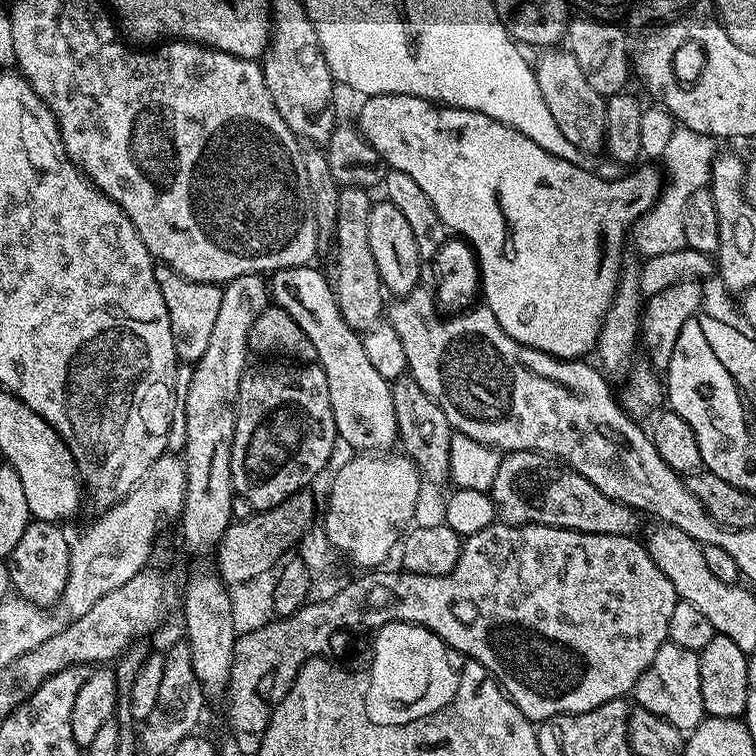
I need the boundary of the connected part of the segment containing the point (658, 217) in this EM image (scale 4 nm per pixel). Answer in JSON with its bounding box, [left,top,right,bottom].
[633,125,718,258]

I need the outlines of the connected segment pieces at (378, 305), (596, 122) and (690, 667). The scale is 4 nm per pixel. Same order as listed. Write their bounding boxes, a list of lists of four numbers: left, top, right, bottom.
[[334,188,386,333],[534,50,606,154],[634,642,706,734]]

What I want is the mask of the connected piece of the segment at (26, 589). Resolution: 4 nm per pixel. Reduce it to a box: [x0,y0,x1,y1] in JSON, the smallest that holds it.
[6,520,70,606]

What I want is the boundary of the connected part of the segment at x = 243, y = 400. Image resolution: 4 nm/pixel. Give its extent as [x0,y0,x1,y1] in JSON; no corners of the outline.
[230,362,338,510]

